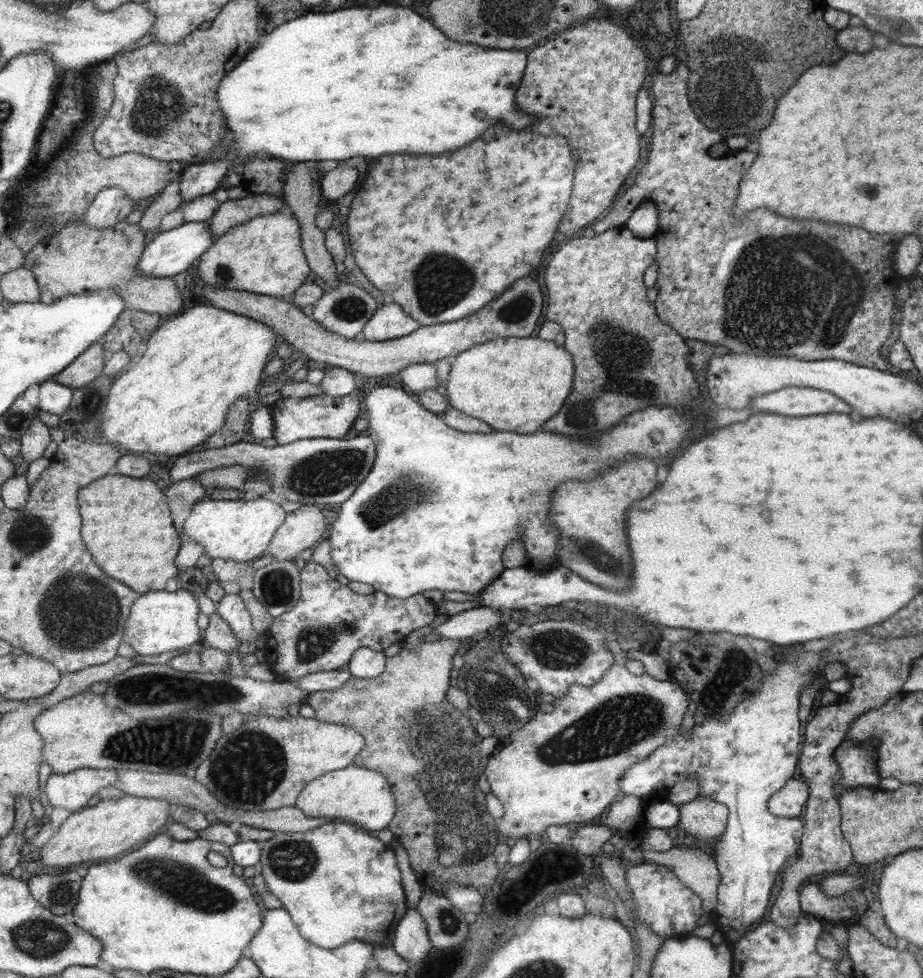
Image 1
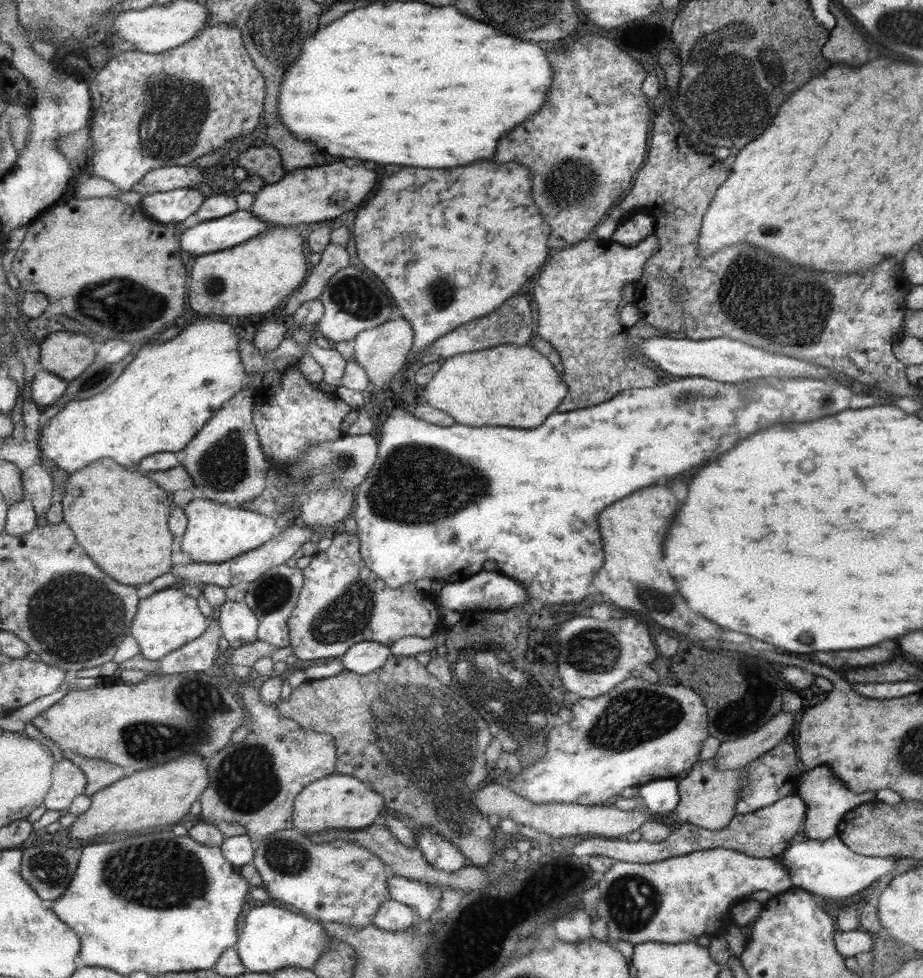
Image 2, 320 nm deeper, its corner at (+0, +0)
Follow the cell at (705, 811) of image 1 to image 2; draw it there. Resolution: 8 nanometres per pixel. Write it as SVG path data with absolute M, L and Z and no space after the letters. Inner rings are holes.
M711 759L697 761L697 764L692 764L683 778L676 779L678 803L673 811L679 820L697 825L699 828L716 831L727 827L736 815L736 804L740 800L740 790L745 783L746 770L744 768L719 770L714 767Z

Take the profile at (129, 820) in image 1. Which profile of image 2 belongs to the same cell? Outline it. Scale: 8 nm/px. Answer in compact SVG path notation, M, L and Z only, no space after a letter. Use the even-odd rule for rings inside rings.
M193 753L156 767L131 772L91 797L90 808L72 823L69 838L76 844L83 844L81 840L89 840L99 834L123 832L121 836L135 835L145 828L179 823L189 812L189 806L207 790L208 782L205 758Z

